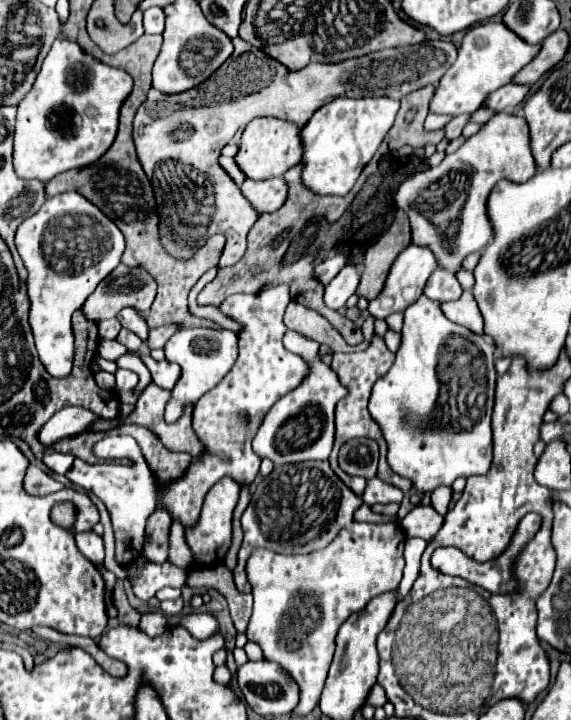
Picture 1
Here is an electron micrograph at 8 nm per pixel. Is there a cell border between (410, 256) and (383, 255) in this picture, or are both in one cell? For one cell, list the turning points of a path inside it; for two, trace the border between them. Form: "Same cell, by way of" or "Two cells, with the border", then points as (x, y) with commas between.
Two cells, with the border (369, 301), (379, 296), (391, 265), (399, 256), (399, 253), (412, 240)

